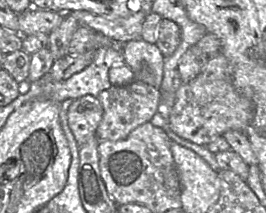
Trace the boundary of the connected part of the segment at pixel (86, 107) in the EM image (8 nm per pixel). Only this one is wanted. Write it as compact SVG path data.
M85 95L75 99L67 113L68 126L81 146L96 135L103 117L103 108L95 96Z

